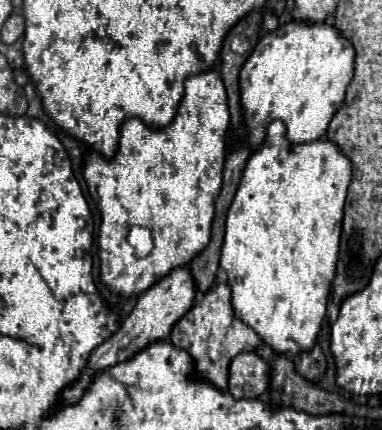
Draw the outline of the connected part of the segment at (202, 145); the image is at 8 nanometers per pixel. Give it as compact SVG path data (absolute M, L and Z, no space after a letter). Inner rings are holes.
M206 71L194 75L186 81L186 91L190 91L190 109L180 105L174 121L164 129L150 129L140 119L126 119L120 129L120 141L116 155L106 161L100 153L90 151L86 157L84 179L94 203L100 209L102 225L98 233L98 257L100 257L100 281L122 297L134 297L144 293L162 277L166 277L176 267L186 267L192 259L202 253L210 241L210 229L214 219L214 201L222 185L222 169L226 161L226 131L230 127L230 113L226 103L226 89L216 71ZM140 225L150 229L154 239L154 249L138 259L132 253L128 239L128 229Z

